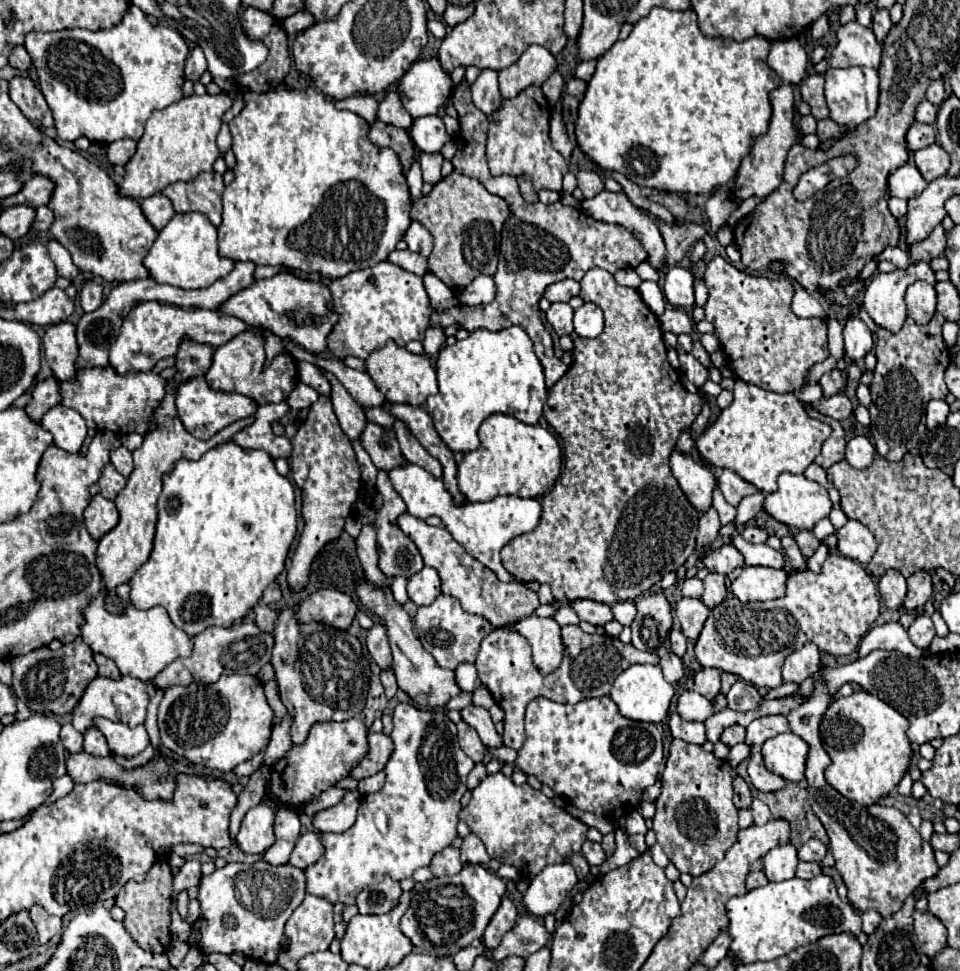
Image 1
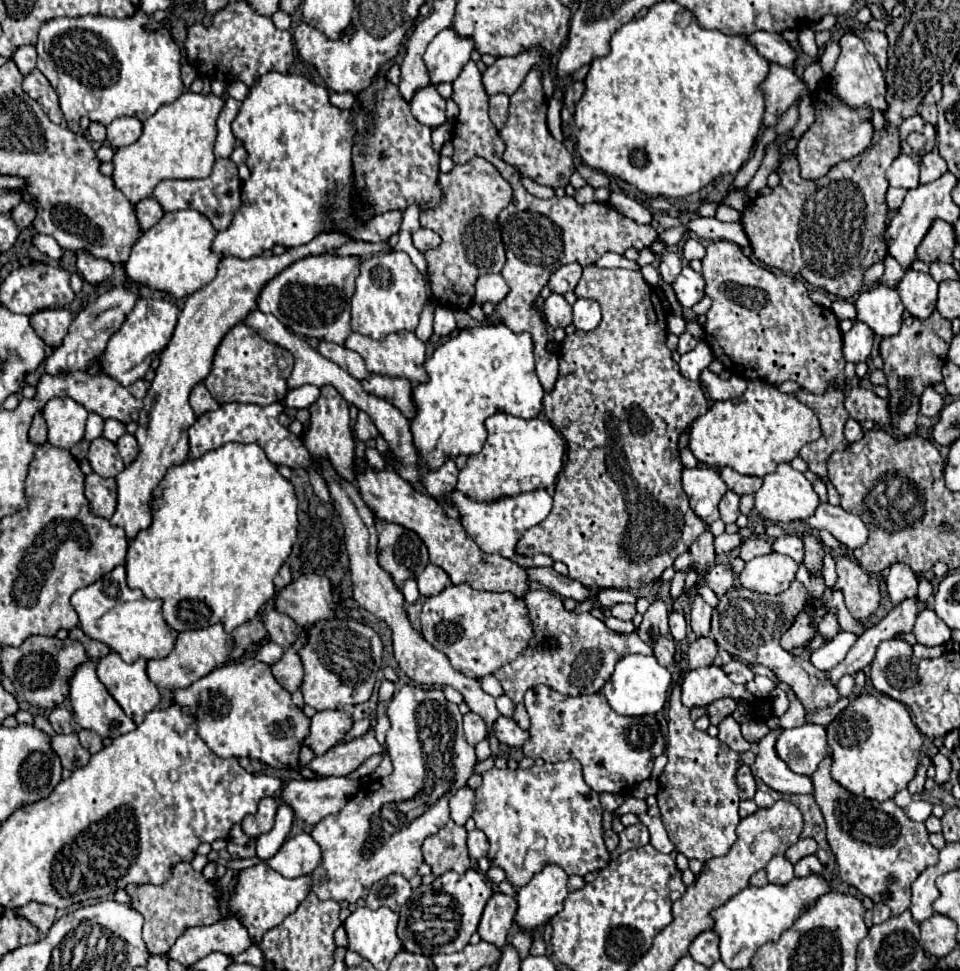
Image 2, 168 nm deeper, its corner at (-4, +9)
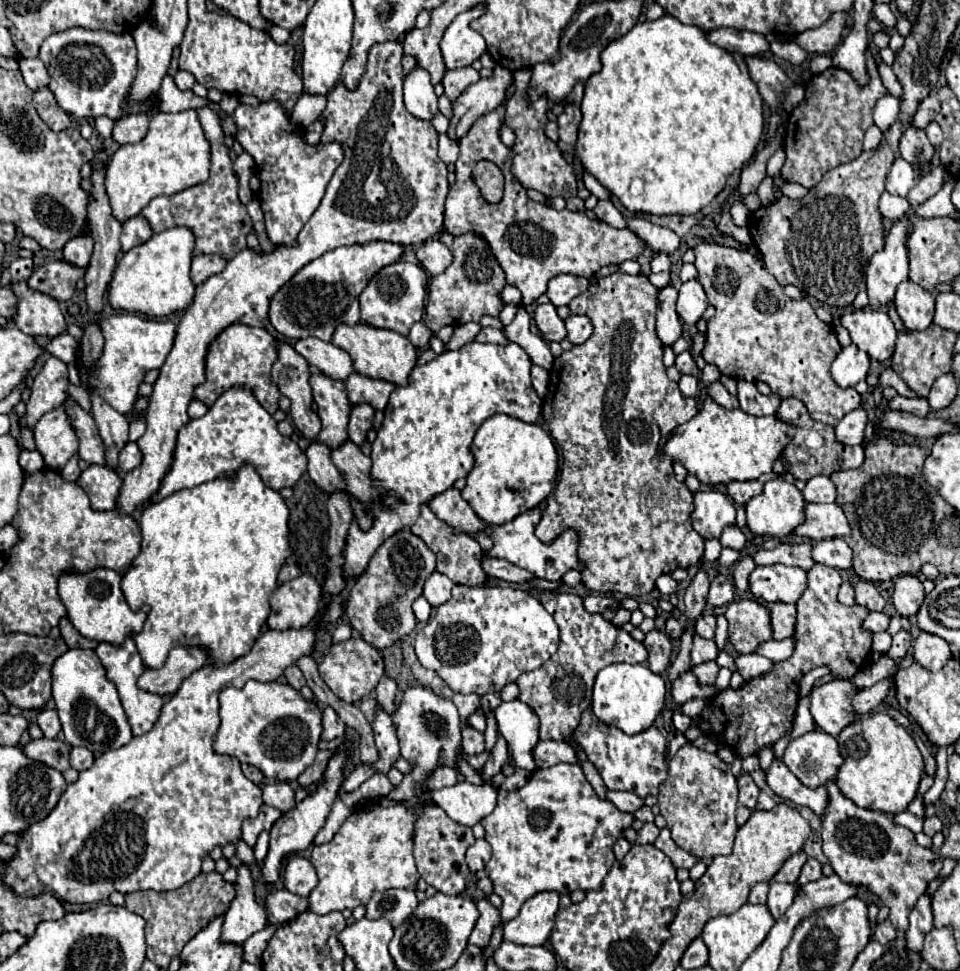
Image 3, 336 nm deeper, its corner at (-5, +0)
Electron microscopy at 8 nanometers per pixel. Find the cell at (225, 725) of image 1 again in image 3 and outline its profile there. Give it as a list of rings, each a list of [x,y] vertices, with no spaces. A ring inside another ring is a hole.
[[[251,679],[243,689],[225,687],[219,695],[219,705],[221,727],[213,741],[215,753],[257,767],[271,781],[295,781],[313,765],[321,737],[321,711],[315,703],[305,703],[293,687]]]

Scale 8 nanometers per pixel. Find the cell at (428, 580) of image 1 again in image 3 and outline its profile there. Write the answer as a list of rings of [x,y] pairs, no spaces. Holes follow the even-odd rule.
[[[435,571],[423,585],[423,597],[429,601],[431,607],[439,607],[439,605],[443,605],[445,601],[451,599],[453,585],[455,583],[449,577]]]

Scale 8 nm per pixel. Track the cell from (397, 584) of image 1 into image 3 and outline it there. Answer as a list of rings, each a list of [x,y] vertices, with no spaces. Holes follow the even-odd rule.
[[[417,597],[415,603],[413,603],[413,611],[415,611],[417,621],[427,621],[429,613],[431,613],[431,605],[427,603],[425,597]]]

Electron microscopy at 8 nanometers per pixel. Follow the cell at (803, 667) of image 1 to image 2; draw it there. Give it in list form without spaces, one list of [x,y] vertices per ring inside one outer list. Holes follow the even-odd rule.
[[[802,610],[802,612],[798,612],[794,624],[782,634],[780,644],[782,644],[784,650],[792,650],[794,646],[804,646],[812,638],[814,632],[816,632],[816,628],[810,628],[808,612]]]

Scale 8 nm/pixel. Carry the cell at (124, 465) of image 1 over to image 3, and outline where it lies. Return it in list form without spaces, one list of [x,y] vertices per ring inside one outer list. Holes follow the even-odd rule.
[[[127,443],[119,453],[119,471],[129,473],[141,465],[141,451],[137,443]]]

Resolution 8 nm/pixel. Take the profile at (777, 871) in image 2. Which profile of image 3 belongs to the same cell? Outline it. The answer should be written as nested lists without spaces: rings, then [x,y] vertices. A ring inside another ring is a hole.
[[[775,881],[771,883],[767,905],[775,919],[779,919],[785,913],[785,909],[791,905],[791,901],[795,899],[795,891],[797,889],[791,883],[775,883]]]

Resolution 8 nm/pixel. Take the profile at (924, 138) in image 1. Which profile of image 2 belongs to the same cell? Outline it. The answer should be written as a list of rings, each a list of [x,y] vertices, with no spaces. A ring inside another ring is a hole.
[[[916,114],[916,116],[906,118],[902,122],[902,126],[900,126],[900,148],[902,148],[902,154],[906,154],[906,156],[912,156],[914,154],[914,150],[906,142],[906,138],[908,138],[910,132],[922,132],[922,134],[928,136],[928,144],[926,144],[924,152],[930,152],[930,150],[936,148],[936,130],[934,130],[934,126],[928,124],[928,122],[924,122],[922,116]]]

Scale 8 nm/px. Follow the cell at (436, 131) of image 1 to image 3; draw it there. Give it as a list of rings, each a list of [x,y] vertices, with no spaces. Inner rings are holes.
[[[415,67],[407,75],[407,79],[403,81],[403,95],[405,95],[405,107],[413,117],[431,121],[439,113],[437,95],[425,69]]]

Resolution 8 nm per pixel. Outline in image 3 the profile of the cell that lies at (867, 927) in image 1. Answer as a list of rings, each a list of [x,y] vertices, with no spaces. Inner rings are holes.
[[[885,919],[883,923],[879,923],[879,925],[875,927],[873,937],[875,937],[879,943],[887,943],[887,941],[893,941],[893,939],[897,937],[897,931],[895,931],[895,927],[891,925],[891,921]]]

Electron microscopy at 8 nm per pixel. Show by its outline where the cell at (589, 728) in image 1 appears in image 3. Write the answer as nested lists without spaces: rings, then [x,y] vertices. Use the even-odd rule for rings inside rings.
[[[585,709],[569,741],[573,747],[585,753],[589,763],[595,765],[609,791],[631,791],[639,797],[657,795],[659,783],[663,783],[667,777],[665,737],[657,727],[649,727],[637,735],[625,735],[621,729],[599,721],[591,709]]]

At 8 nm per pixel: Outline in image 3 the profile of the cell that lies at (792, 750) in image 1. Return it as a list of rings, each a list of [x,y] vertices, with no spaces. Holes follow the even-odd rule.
[[[815,729],[793,739],[787,745],[783,763],[803,785],[815,789],[819,785],[825,785],[829,779],[835,779],[843,757],[839,753],[835,737],[823,733],[821,729]]]

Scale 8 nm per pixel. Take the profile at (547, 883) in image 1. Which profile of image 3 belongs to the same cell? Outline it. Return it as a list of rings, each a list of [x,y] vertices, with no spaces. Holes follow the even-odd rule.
[[[543,891],[525,901],[519,915],[503,925],[503,939],[517,945],[543,945],[559,911],[559,893]]]

